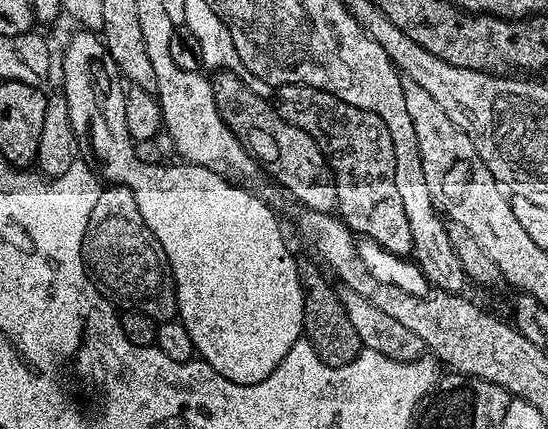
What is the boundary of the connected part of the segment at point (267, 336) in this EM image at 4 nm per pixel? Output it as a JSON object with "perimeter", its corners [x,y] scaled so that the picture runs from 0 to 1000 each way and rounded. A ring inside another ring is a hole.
{"perimeter":[[[137,75],[144,77],[133,82],[130,77],[117,112],[117,198],[111,224],[119,228],[126,249],[126,287],[133,287],[133,315],[144,336],[146,359],[155,368],[157,382],[186,420],[190,413],[190,424],[204,431],[226,431],[235,436],[235,445],[243,445],[243,464],[250,464],[250,492],[257,492],[257,510],[265,510],[272,538],[279,538],[286,566],[294,566],[305,608],[312,618],[312,639],[319,653],[319,685],[323,688],[323,746],[338,762],[338,772],[345,772],[345,790],[352,790],[358,825],[376,841],[381,855],[389,855],[389,865],[411,874],[411,883],[418,883],[425,893],[440,893],[442,897],[476,893],[476,883],[498,874],[498,865],[513,846],[513,837],[520,837],[520,828],[527,828],[527,809],[535,809],[535,800],[542,800],[555,783],[553,671],[546,648],[546,608],[542,599],[531,592],[531,580],[524,573],[522,557],[516,555],[516,534],[509,527],[500,492],[476,462],[464,459],[458,450],[442,450],[436,436],[423,429],[416,415],[381,399],[365,385],[339,380],[325,380],[327,385],[305,385],[305,380],[274,385],[250,371],[245,345],[235,343],[235,322],[228,296],[228,207],[219,189],[214,147],[206,147],[193,105],[172,75]]]}

